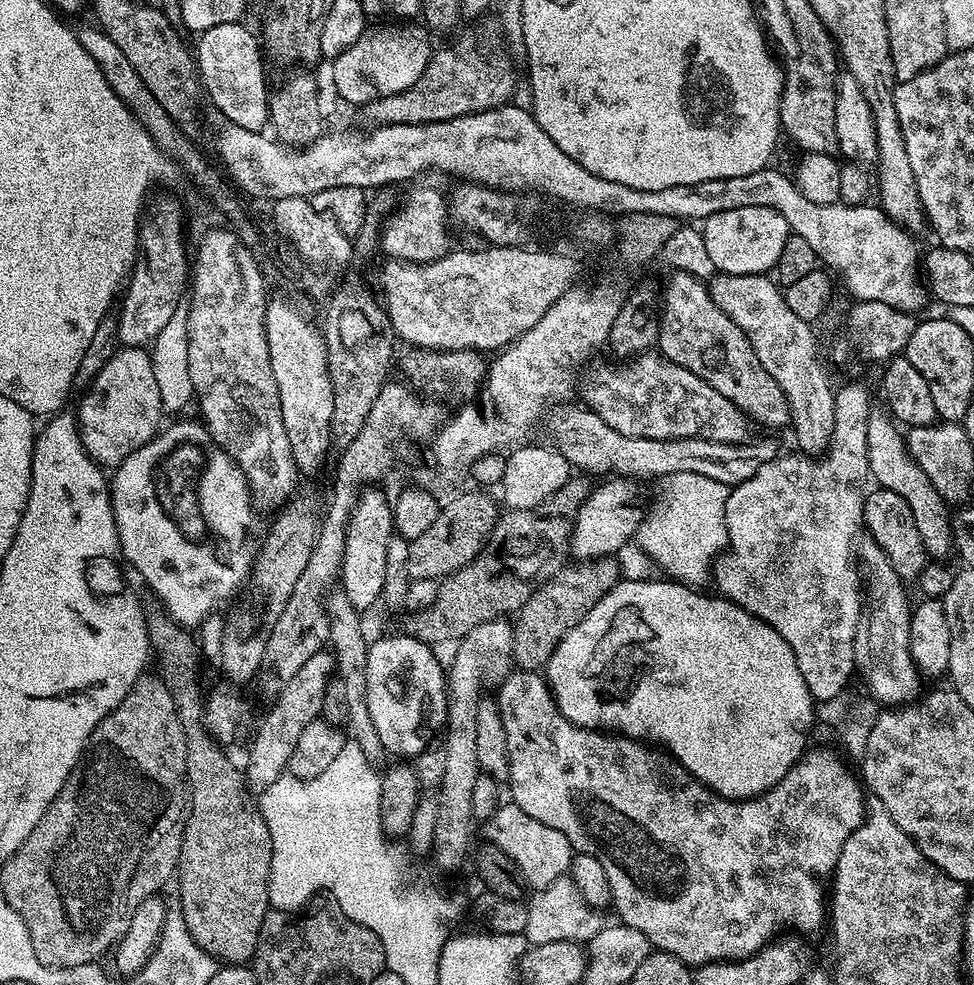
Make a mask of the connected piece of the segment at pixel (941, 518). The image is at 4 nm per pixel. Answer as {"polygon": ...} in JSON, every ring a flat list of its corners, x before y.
{"polygon":[[874,414,866,430,866,454,871,479,877,480,875,483,879,487,894,490,894,494,902,494,902,498,906,498,906,503,910,505,910,510,914,513,914,523,918,525,918,534,922,534,922,546,933,561,943,561,944,555,947,552,951,553,954,548,949,505,942,498,942,494,934,490,934,482,926,478,922,466,914,462,908,449,905,433,898,427,897,421,887,415,884,416]]}

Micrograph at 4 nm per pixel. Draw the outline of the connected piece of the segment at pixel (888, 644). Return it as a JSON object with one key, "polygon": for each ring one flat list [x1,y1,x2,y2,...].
{"polygon":[[871,538,859,541,858,567,862,581,862,615,854,638,856,672,864,675,869,694,880,706,903,706,915,701,922,692,920,669,910,654,913,605,908,604,908,596,904,593,905,581]]}

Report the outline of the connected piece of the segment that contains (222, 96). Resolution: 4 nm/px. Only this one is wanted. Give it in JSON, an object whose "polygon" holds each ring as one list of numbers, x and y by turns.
{"polygon":[[237,22,235,24,223,24,222,26,210,26,210,30,199,33,197,44,194,44,194,55,196,57,196,69,200,71,200,83,203,91,212,99,211,107,222,113,234,126,242,126,242,130,254,130,264,132,269,127,268,97,270,95,270,84,264,77,264,60,262,55,262,44,256,36,247,28,247,23]]}

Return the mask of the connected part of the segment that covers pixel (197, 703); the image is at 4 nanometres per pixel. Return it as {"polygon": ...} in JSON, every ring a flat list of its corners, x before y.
{"polygon":[[156,610,148,616,148,641,152,643,155,659,160,659,159,675,172,691,172,697,186,734,186,792,190,803,186,808,182,850,180,851,180,905,178,911,183,916,190,934,200,947,206,949,217,961,225,965,247,965,256,955,256,943,260,937,260,927,270,910,268,903,268,879,272,861,270,830,262,818,257,801,246,789,244,773,228,761,223,747,217,744,204,731,204,705,200,696,200,684,195,680,200,668,200,648,195,635,181,630,163,611]]}

